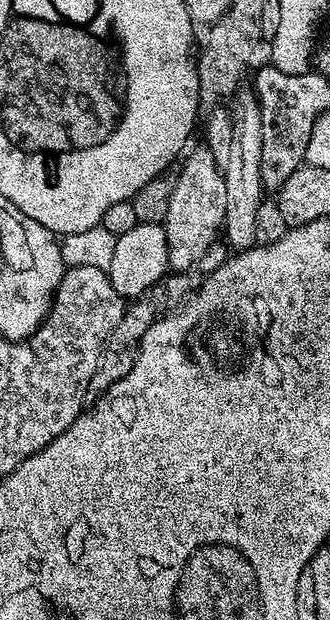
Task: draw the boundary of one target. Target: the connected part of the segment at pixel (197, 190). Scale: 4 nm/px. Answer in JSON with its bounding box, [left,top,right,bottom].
[161,148,227,271]

